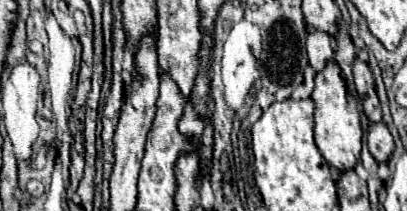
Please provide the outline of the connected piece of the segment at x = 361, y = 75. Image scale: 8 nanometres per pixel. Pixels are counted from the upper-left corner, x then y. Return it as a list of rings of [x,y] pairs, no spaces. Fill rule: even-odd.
[[[360,58],[354,60],[354,66],[352,66],[352,72],[354,72],[354,82],[356,82],[356,90],[360,96],[364,96],[368,92],[368,88],[374,86],[374,76],[370,72],[370,66],[366,62],[362,62]]]

